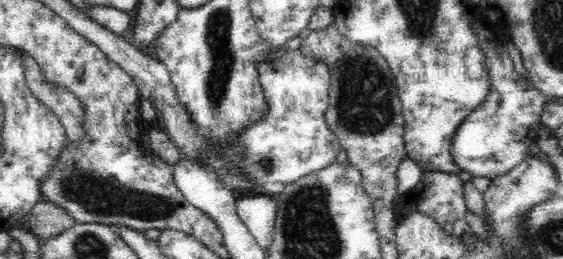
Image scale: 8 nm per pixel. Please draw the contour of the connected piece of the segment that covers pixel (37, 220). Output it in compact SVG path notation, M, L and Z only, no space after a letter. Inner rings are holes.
M44 201L36 202L26 216L29 231L43 240L58 237L75 224L75 219L63 207Z

